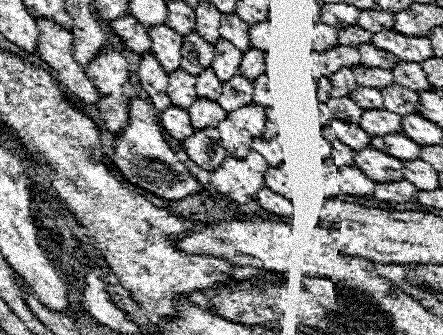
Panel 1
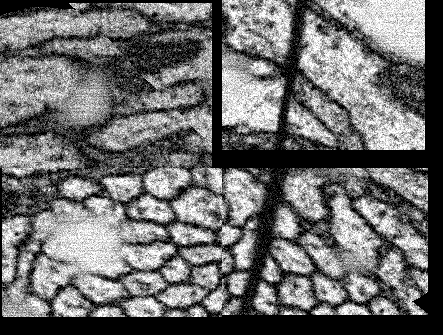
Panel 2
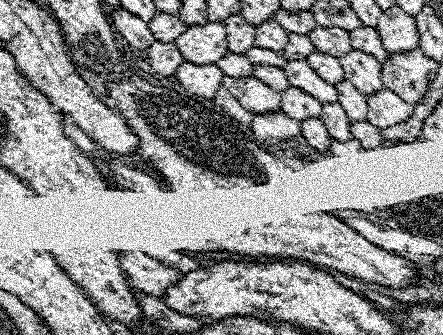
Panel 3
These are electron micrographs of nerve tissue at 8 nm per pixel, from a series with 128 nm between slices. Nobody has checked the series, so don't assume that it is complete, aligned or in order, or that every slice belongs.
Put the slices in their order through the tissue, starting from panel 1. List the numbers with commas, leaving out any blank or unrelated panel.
1, 2, 3

